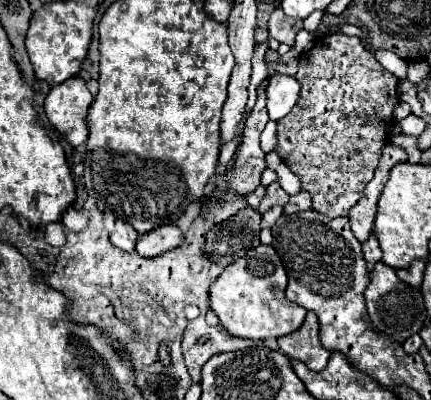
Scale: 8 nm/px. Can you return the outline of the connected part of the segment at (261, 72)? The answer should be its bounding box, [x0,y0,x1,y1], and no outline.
[245,43,269,117]

